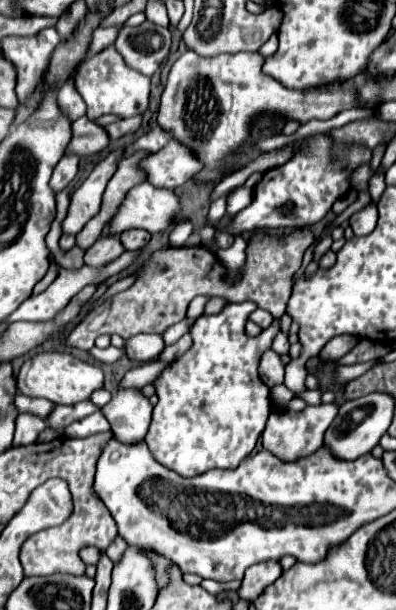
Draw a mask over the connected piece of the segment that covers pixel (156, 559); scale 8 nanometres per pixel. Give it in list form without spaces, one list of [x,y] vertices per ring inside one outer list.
[[[145,549],[145,555],[149,555],[149,559],[153,559],[153,569],[157,571],[157,589],[161,591],[163,587],[167,587],[167,583],[169,583],[169,569],[175,563],[171,559],[163,559],[161,555],[157,555],[151,549]]]

